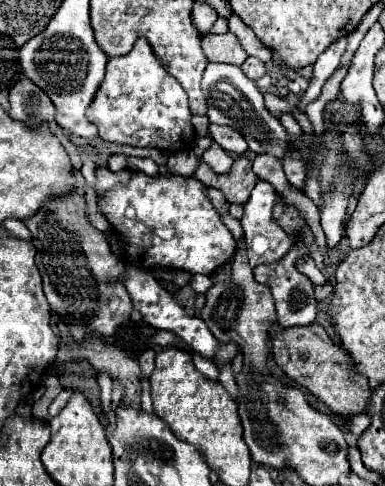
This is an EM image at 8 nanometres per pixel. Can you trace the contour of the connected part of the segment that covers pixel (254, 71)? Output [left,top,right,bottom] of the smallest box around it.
[241,57,265,81]

